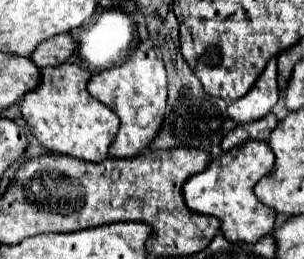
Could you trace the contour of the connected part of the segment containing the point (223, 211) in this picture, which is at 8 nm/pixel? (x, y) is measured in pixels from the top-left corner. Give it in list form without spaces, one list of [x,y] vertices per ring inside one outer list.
[[[248,139],[238,147],[230,149],[228,153],[224,153],[220,159],[210,161],[206,171],[192,175],[182,187],[184,201],[190,211],[218,217],[222,223],[222,233],[228,241],[256,243],[264,235],[272,233],[274,227],[276,211],[260,203],[258,197],[254,195],[254,185],[266,173],[270,173],[272,167],[274,167],[274,153],[268,147],[268,143]]]

